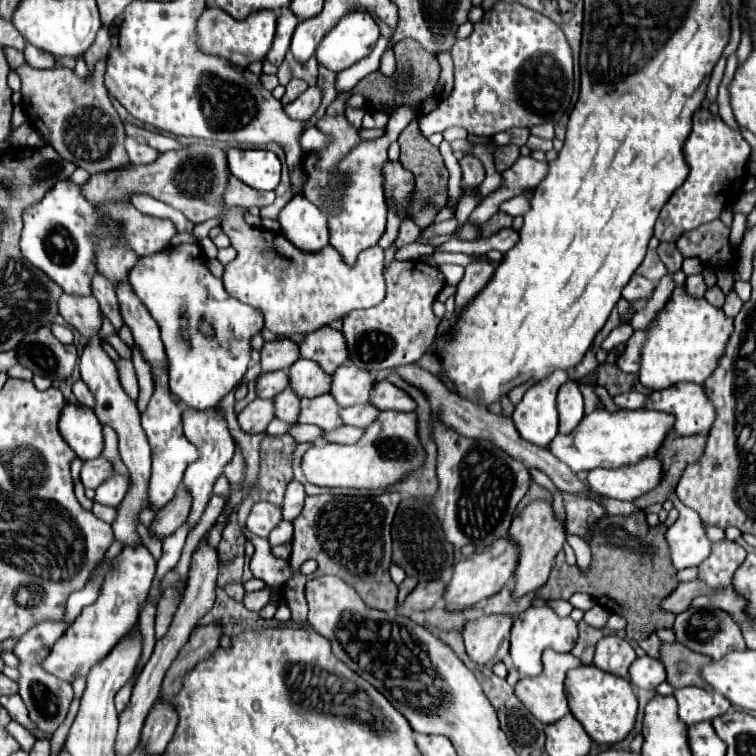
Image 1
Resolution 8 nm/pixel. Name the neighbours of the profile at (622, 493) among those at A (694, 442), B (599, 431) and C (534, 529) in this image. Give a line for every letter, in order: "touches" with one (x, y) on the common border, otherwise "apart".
A: touches (658, 484)
B: touches (624, 464)
C: apart

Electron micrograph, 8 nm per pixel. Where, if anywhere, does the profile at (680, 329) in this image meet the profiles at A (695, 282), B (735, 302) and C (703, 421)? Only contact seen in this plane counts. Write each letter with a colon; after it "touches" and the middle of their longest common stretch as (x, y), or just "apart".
A: touches (687, 293)
B: touches (726, 314)
C: touches (677, 382)

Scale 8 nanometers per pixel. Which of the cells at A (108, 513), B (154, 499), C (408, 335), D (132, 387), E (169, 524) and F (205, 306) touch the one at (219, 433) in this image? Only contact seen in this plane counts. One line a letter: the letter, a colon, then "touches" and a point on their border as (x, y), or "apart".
A: apart
B: touches (189, 442)
C: apart
D: apart
E: touches (191, 501)
F: touches (198, 408)

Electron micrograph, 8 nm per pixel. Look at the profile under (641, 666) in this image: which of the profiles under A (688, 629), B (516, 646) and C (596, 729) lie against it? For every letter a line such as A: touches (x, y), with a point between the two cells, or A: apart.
A: apart
B: apart
C: touches (631, 683)

